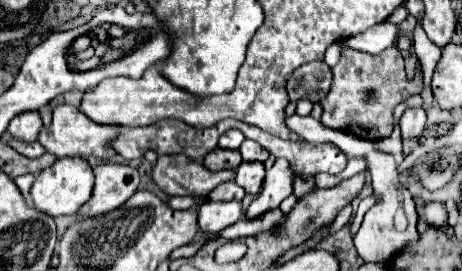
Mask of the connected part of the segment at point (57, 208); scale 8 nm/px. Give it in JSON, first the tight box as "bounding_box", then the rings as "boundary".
{"bounding_box":[30,158,94,216],"boundary":[[[58,158],[50,168],[42,170],[32,188],[30,188],[30,196],[34,200],[34,206],[48,214],[48,216],[62,216],[62,214],[76,214],[80,206],[84,206],[90,196],[92,196],[92,188],[94,188],[94,172],[90,168],[90,164],[84,158]]]}

